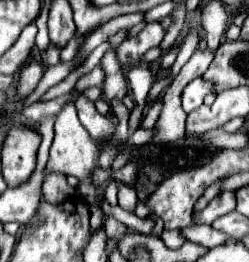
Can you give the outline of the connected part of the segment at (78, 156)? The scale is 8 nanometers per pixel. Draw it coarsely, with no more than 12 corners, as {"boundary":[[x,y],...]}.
{"boundary":[[74,99],[54,125],[48,173],[74,175],[78,195],[98,201],[90,173],[98,147],[80,125]]}

